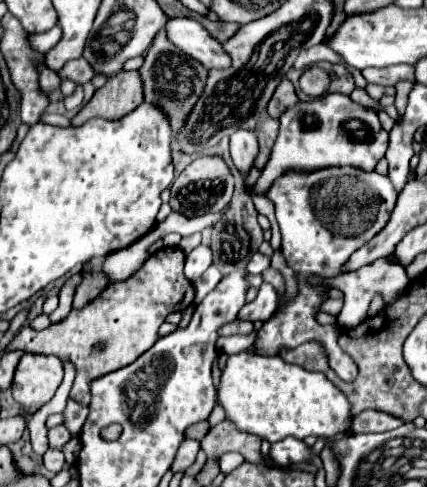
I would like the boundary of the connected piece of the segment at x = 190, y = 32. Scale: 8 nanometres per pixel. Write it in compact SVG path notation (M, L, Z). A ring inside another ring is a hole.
M174 18L174 20L168 20L166 22L166 38L174 46L178 46L184 54L188 54L190 58L196 58L204 68L226 68L226 66L230 66L230 58L222 50L222 44L218 40L214 40L206 32L206 28L200 22L192 20L192 18Z

